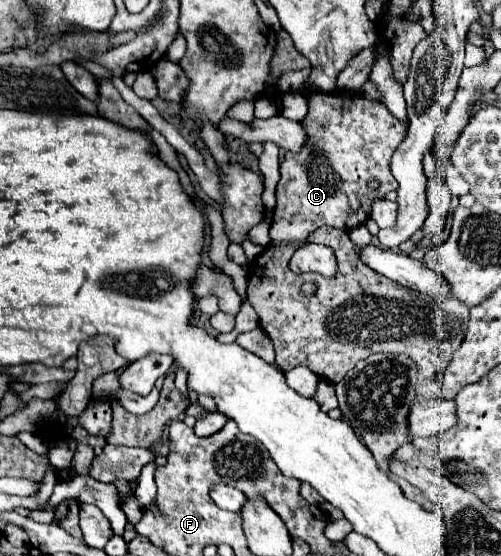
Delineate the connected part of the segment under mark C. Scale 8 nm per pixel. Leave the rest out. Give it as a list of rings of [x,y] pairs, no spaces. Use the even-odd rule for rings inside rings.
[[[338,91],[338,93],[310,93],[310,95],[306,95],[306,99],[308,99],[308,113],[306,113],[306,117],[304,117],[304,121],[302,121],[302,127],[306,129],[306,149],[302,149],[302,153],[286,153],[284,155],[284,161],[280,161],[280,173],[282,173],[282,179],[280,179],[280,183],[278,183],[278,187],[276,187],[276,207],[274,207],[274,219],[272,219],[272,229],[270,229],[270,245],[280,245],[280,243],[284,243],[284,245],[288,245],[290,241],[294,241],[294,243],[304,243],[306,241],[306,237],[314,231],[314,229],[318,229],[318,227],[322,227],[322,225],[330,225],[330,227],[336,227],[336,229],[346,229],[346,231],[350,231],[350,229],[356,229],[356,227],[360,227],[360,225],[364,225],[368,219],[370,219],[370,205],[376,201],[376,199],[384,199],[386,197],[386,193],[388,191],[392,191],[392,189],[398,189],[398,181],[394,179],[394,175],[392,175],[392,171],[390,171],[390,159],[392,159],[392,155],[394,155],[394,149],[402,143],[402,137],[406,137],[406,127],[404,127],[404,123],[402,121],[398,121],[382,103],[376,103],[376,101],[368,101],[368,99],[364,99],[360,93],[352,93],[352,91]],[[370,181],[380,181],[380,187],[378,189],[372,189],[368,183]]]

